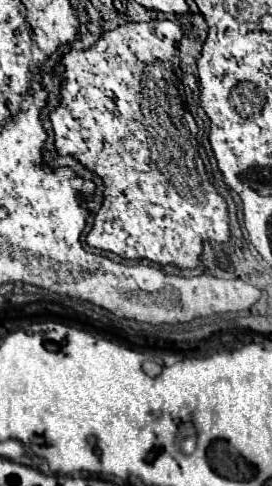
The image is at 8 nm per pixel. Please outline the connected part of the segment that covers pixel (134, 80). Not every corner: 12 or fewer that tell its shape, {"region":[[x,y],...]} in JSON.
{"region":[[182,29],[56,69],[56,153],[104,181],[86,243],[194,269],[230,239],[178,85]]}

